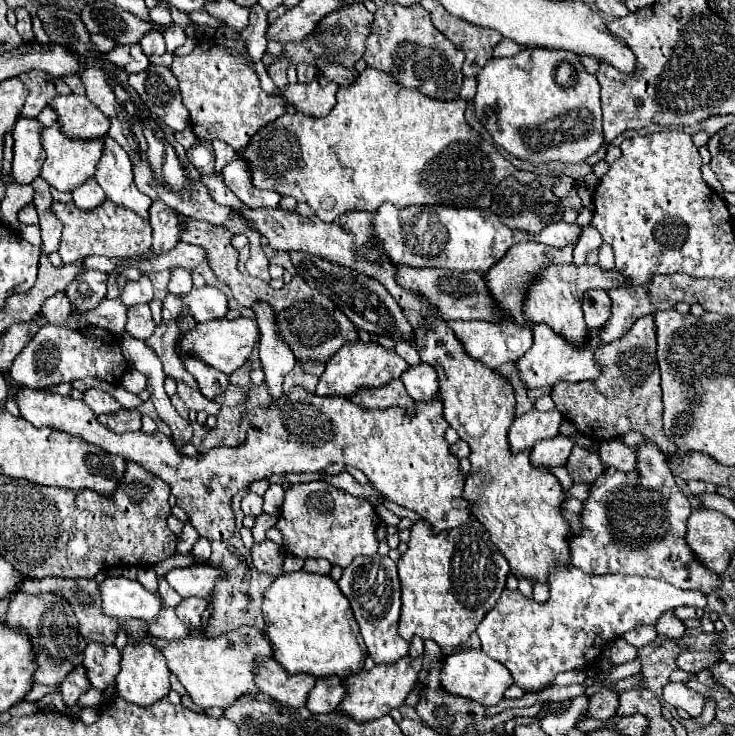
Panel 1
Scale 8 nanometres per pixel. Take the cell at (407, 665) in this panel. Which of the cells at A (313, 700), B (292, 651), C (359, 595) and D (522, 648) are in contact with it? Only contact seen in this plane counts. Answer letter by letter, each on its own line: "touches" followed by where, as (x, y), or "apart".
A: touches (343, 697)
B: touches (352, 674)
C: touches (392, 663)
D: apart

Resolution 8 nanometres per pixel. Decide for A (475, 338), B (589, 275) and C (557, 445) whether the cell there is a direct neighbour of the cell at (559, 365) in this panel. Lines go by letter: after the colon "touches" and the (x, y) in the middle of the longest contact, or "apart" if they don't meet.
A: touches (529, 347)
B: touches (562, 336)
C: apart

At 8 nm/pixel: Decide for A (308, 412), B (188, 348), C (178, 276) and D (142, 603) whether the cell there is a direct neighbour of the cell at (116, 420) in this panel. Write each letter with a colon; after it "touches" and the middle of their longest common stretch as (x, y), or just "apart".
A: touches (111, 429)
B: apart
C: apart
D: apart

